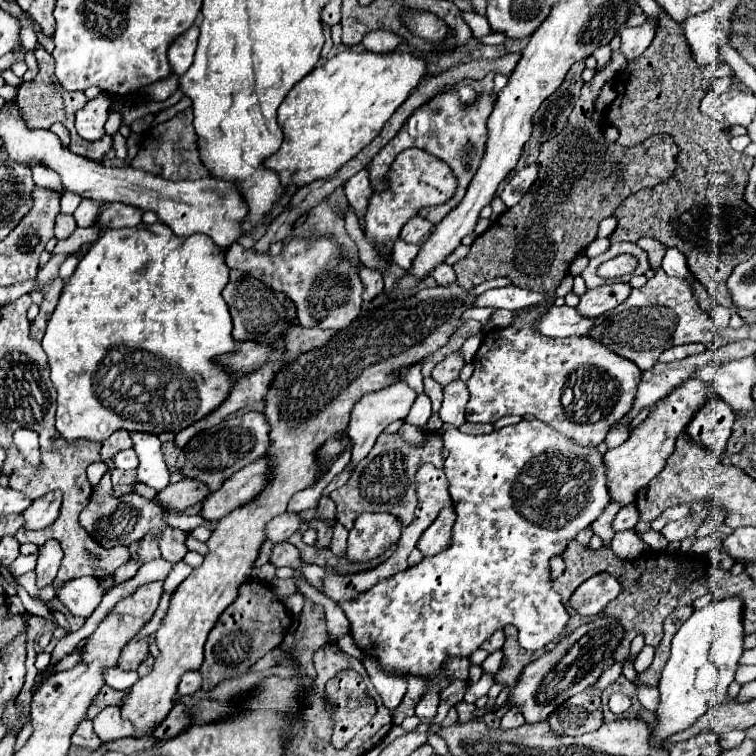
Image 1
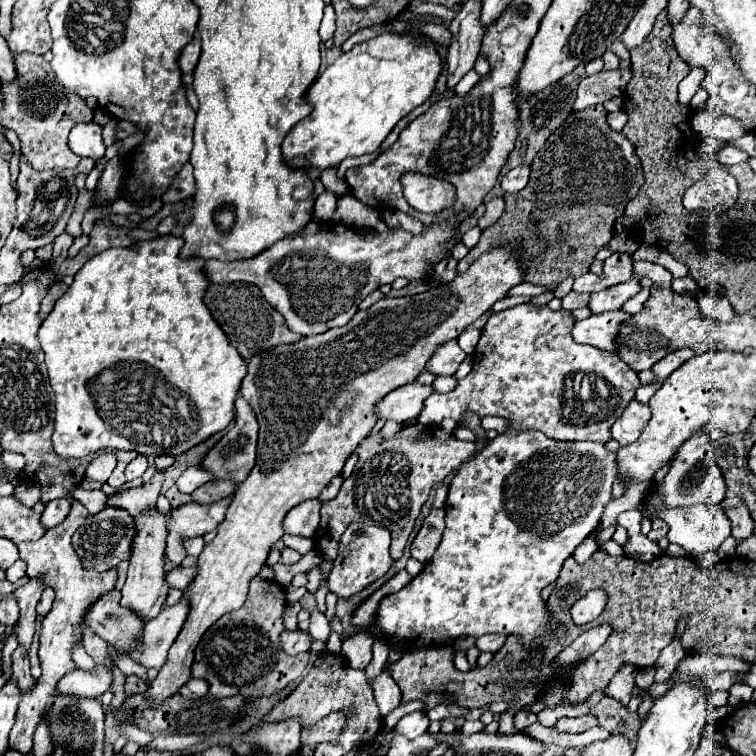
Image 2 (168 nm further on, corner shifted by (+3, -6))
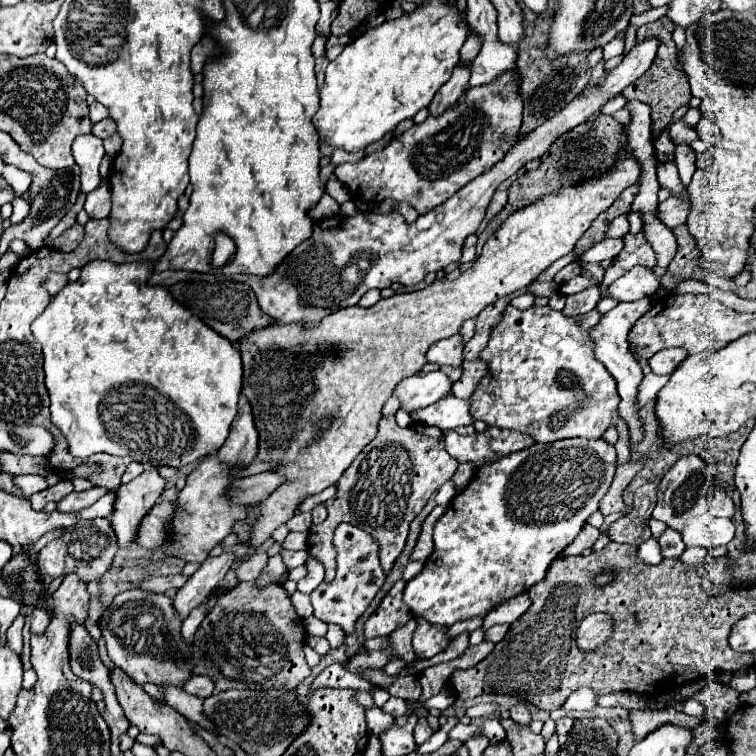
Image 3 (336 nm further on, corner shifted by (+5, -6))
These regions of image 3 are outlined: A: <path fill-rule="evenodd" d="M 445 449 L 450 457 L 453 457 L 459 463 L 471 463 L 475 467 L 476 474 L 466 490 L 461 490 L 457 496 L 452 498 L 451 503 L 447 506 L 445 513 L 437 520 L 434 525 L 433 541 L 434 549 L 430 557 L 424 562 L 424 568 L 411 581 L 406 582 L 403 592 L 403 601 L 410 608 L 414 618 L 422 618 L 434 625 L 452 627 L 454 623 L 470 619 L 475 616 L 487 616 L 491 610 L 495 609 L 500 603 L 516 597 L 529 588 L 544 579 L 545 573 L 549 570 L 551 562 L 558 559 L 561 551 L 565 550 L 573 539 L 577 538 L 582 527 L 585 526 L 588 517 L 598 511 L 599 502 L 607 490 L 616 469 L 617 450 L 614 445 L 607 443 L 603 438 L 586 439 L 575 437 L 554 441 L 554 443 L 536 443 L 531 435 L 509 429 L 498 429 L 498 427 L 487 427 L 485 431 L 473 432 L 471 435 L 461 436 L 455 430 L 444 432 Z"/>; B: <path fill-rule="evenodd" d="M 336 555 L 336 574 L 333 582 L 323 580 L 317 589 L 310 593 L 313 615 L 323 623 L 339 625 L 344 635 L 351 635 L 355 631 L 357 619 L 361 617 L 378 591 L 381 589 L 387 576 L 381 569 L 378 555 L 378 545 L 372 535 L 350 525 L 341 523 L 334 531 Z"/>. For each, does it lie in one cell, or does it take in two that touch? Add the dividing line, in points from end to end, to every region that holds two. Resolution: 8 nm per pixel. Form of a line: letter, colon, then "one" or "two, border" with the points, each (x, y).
A: two, border (535, 441), (521, 450), (510, 452), (497, 460), (484, 464), (476, 470)
B: one

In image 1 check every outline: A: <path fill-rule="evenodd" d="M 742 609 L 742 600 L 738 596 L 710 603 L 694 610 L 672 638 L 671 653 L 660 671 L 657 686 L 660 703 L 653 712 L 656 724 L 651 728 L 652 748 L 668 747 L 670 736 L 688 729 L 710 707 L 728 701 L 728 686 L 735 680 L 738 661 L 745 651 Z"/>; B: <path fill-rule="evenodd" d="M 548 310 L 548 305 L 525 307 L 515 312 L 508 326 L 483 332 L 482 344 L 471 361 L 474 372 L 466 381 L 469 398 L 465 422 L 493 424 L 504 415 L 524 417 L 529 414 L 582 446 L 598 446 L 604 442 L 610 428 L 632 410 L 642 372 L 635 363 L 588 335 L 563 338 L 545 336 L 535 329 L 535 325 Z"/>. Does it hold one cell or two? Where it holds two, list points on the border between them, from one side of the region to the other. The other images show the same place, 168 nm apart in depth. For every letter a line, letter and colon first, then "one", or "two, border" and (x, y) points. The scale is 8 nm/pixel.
A: one
B: one

